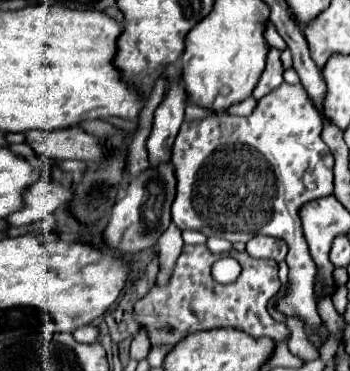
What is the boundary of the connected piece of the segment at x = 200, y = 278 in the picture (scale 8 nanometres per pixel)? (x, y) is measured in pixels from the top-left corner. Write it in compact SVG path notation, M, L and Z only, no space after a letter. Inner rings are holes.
M184 245L182 247L182 253L170 273L170 279L166 285L158 285L154 283L150 287L150 291L138 299L134 303L134 321L146 329L146 335L150 339L150 345L152 347L158 347L158 345L166 345L166 347L174 347L178 341L182 341L186 335L194 333L194 331L204 331L204 329L216 329L216 327L232 327L232 329L240 329L252 337L270 337L276 345L278 343L284 343L288 341L290 337L290 329L286 327L286 323L282 321L276 321L270 313L268 313L268 303L272 297L278 295L282 283L278 279L278 263L272 261L272 259L254 259L250 257L246 251L244 253L238 253L234 249L226 251L226 253L220 253L220 255L214 255L206 245ZM222 257L234 257L238 259L238 263L242 265L242 273L240 277L230 283L230 285L222 285L218 281L212 279L212 265L222 259Z

